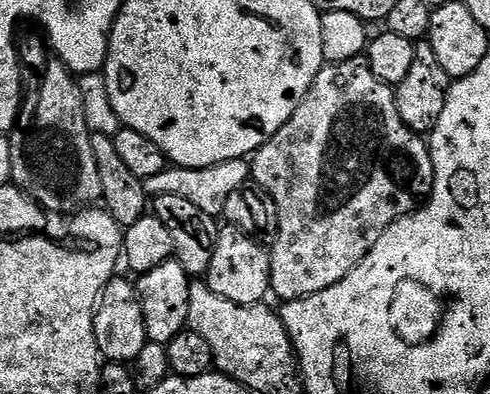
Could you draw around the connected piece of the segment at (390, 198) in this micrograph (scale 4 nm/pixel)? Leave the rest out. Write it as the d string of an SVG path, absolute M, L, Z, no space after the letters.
M365 57L323 65L288 124L249 159L253 185L263 186L278 209L278 233L268 253L270 289L283 303L340 284L397 218L413 214L429 199L434 187L430 148L423 135L412 132L400 120L394 92L395 87L375 76Z

